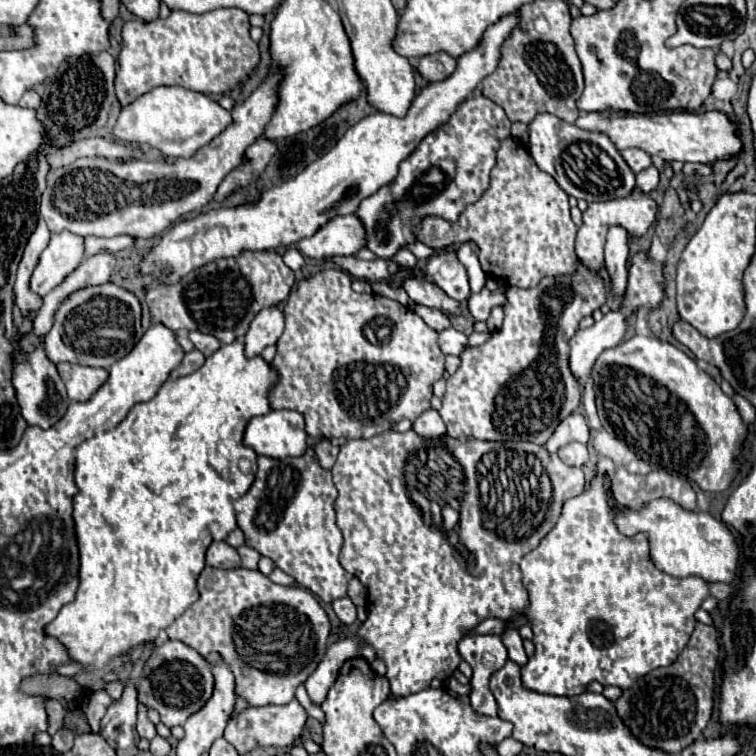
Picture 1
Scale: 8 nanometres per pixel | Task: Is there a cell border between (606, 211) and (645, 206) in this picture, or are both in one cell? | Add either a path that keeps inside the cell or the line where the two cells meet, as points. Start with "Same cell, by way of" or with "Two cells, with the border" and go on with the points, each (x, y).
Same cell, by way of (625, 205)

